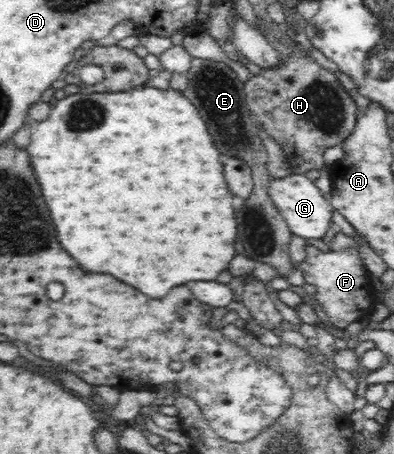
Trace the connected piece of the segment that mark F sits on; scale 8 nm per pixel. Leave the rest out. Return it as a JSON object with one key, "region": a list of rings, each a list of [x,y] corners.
{"region":[[[339,232],[329,246],[330,250],[324,252],[307,245],[306,257],[300,262],[300,270],[304,282],[315,287],[315,300],[323,307],[329,322],[336,328],[344,329],[351,322],[369,319],[377,303],[377,296],[373,295],[373,291],[377,290],[378,284],[377,280],[369,277],[370,273],[359,257],[354,238]]]}

